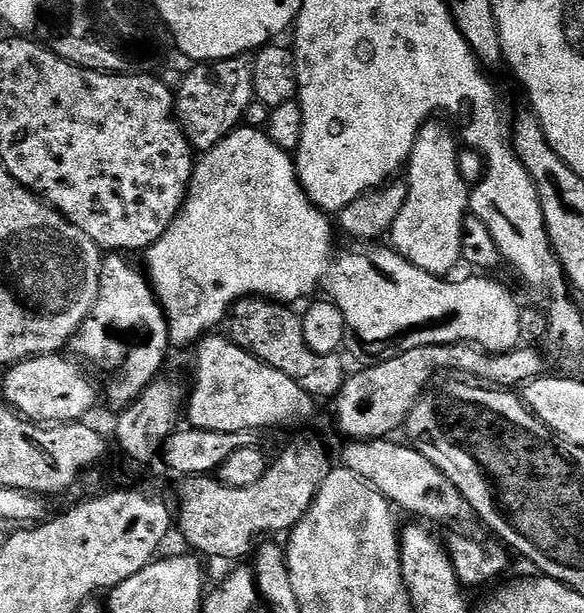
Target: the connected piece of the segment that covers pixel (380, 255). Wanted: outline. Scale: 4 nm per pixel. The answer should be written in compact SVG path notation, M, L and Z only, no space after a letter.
M242 126L239 128L236 128L236 130L230 134L227 138L223 138L220 140L215 147L212 148L210 152L204 153L196 161L194 170L193 170L193 177L191 178L191 182L189 183L189 192L185 196L185 204L181 207L180 212L178 212L176 218L171 222L171 226L169 229L165 231L163 234L163 238L159 238L159 242L155 242L150 246L147 250L147 257L149 256L149 268L147 267L147 279L150 284L153 285L153 295L156 296L159 303L161 303L161 309L165 312L165 320L169 324L169 343L170 345L176 346L177 344L181 348L185 348L188 346L196 345L197 341L202 339L206 334L212 333L214 331L213 328L216 326L217 323L224 321L226 317L230 315L231 309L234 304L237 303L239 300L245 299L246 296L256 296L258 298L264 298L267 300L275 300L278 302L293 302L289 300L301 300L304 298L304 296L312 297L314 293L313 291L316 290L316 288L322 288L324 295L328 297L328 299L332 300L334 304L337 304L339 306L339 310L343 310L343 318L346 320L346 322L349 324L349 331L352 333L352 335L355 337L358 336L359 339L362 340L365 344L398 344L396 347L398 349L404 350L407 348L426 348L427 346L431 346L432 344L478 344L480 348L485 348L489 352L509 352L511 349L518 347L522 343L521 340L521 308L519 305L517 305L517 300L515 297L512 296L511 293L508 292L507 289L504 288L501 284L496 284L493 280L457 280L452 284L451 281L449 281L449 278L442 278L440 276L433 276L430 274L430 272L424 272L423 269L421 269L419 266L415 266L412 264L409 260L404 260L402 256L398 254L397 251L395 251L392 247L386 246L384 248L384 243L381 242L353 242L350 243L348 246L350 248L345 248L340 252L339 249L337 249L337 244L335 241L333 241L333 228L335 232L335 224L333 221L333 224L329 220L330 217L326 215L322 209L316 208L310 201L309 201L309 195L306 194L306 192L303 190L303 186L299 182L299 178L297 177L297 165L295 163L294 157L290 155L290 153L283 151L279 146L275 146L275 142L271 142L271 138L268 134L266 134L262 129L260 128L252 128L250 126Z

